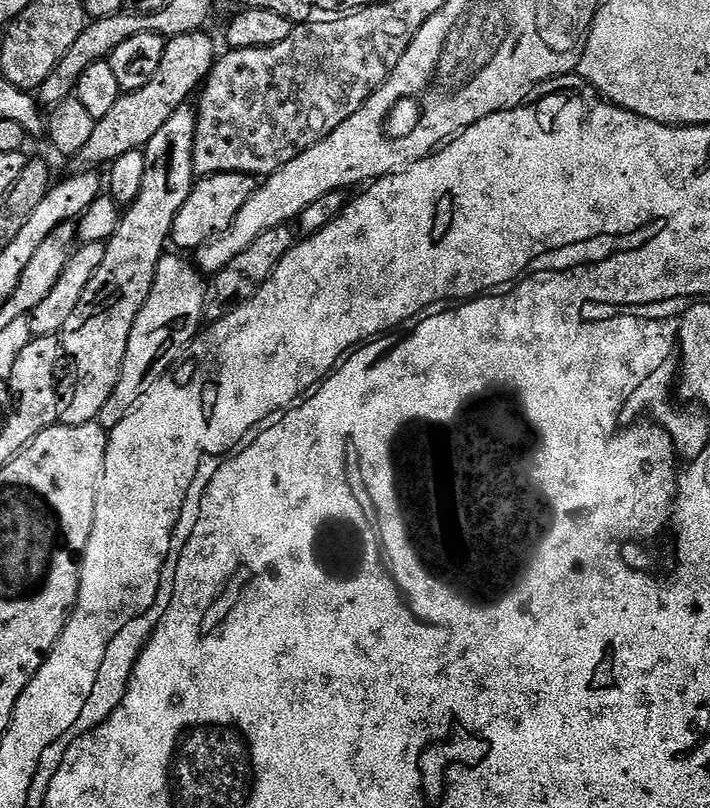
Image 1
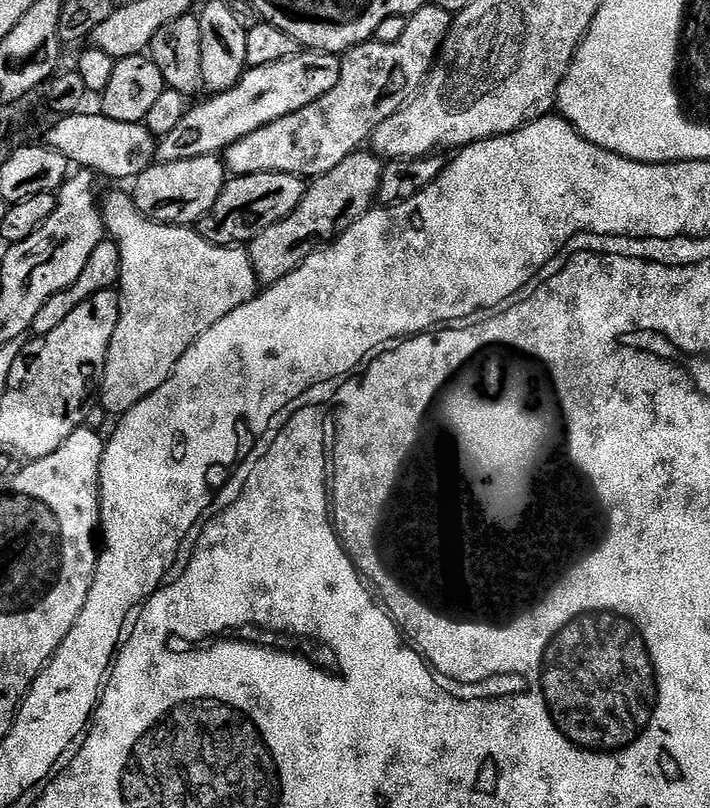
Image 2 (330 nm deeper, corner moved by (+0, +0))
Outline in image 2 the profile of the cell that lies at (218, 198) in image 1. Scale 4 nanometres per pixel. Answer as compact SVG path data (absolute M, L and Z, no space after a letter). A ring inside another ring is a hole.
M259 172L249 176L232 176L218 194L218 202L203 216L198 231L206 242L225 246L244 246L266 226L282 222L302 202L305 181L294 174L285 172Z

